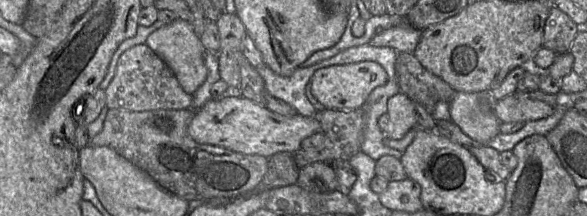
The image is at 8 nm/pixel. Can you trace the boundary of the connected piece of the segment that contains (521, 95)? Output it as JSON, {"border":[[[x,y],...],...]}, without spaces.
{"border":[[[538,89],[531,92],[516,91],[494,102],[494,111],[504,123],[538,120],[552,115],[556,110],[557,94]]]}

